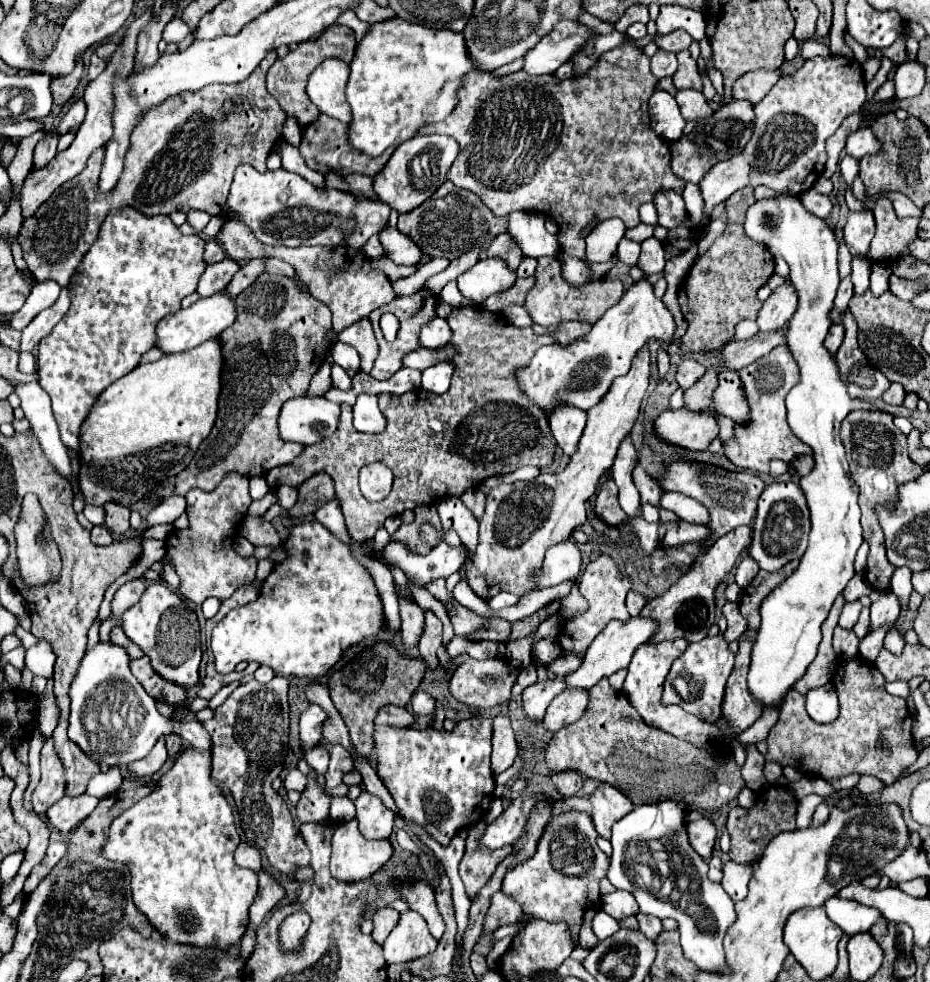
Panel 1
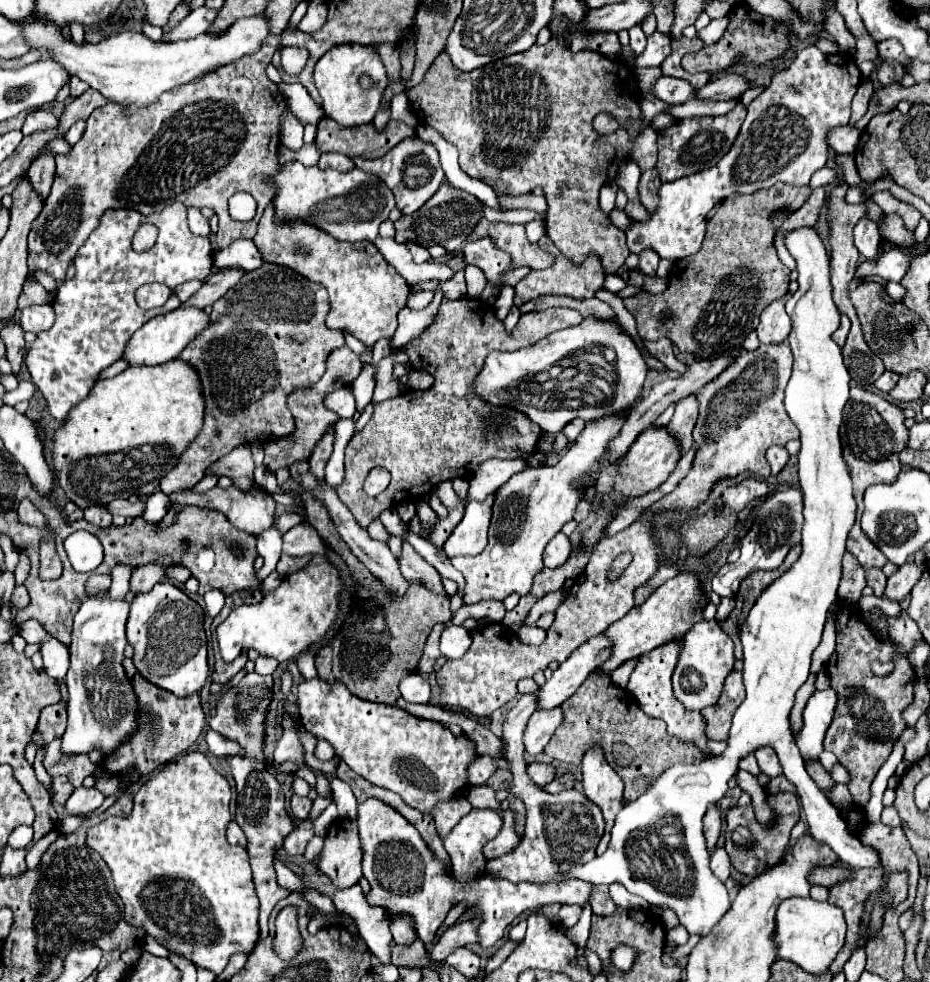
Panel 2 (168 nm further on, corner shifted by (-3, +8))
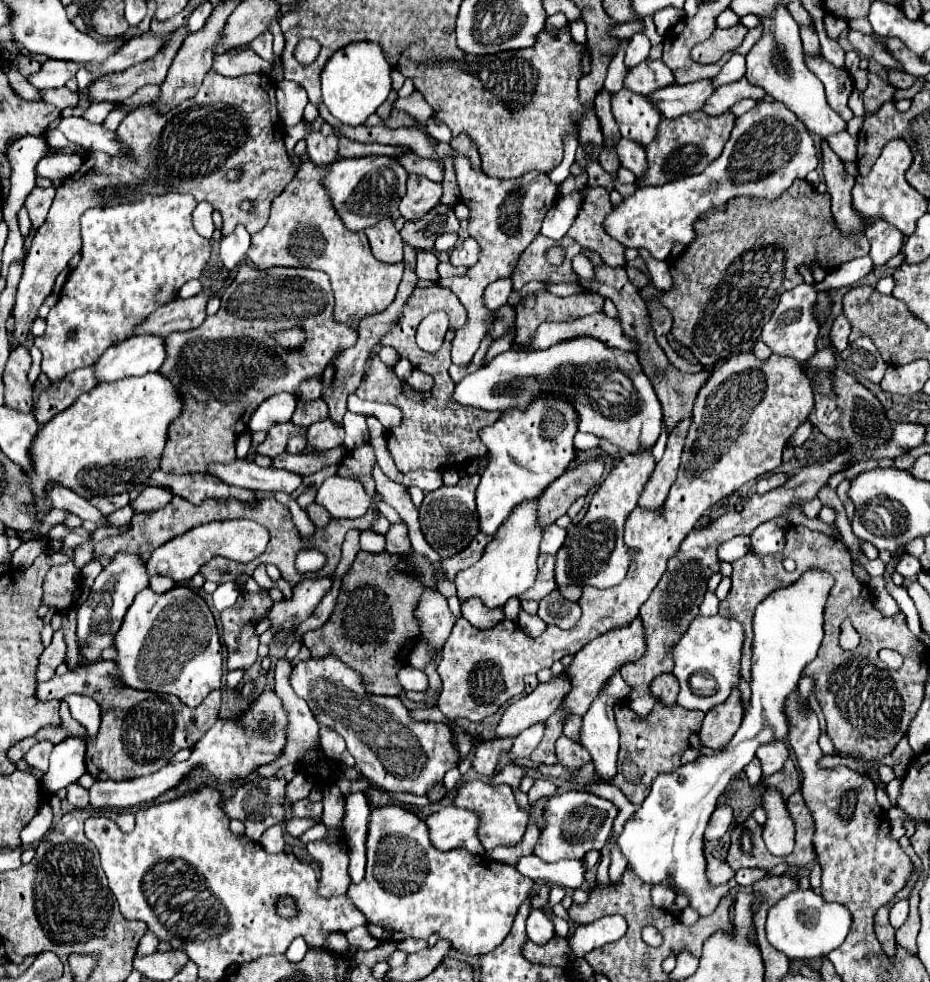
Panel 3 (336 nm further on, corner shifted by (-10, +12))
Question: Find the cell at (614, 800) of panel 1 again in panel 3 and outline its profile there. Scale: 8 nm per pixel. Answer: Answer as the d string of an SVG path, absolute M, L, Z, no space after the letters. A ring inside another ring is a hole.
M615 672L613 678L609 678L609 682L605 684L605 688L599 692L597 700L593 700L589 712L583 716L583 728L581 728L581 746L589 750L593 764L595 764L595 772L599 774L601 780L609 780L617 774L617 750L619 750L619 732L615 726L615 718L613 718L613 702L617 698L627 698L629 696L629 686L621 680L621 674Z

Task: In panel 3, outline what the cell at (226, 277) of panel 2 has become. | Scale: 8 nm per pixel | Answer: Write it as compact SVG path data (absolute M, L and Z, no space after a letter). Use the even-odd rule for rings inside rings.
M203 288L193 298L177 298L171 304L165 304L165 308L159 308L149 316L141 328L137 328L135 334L157 334L157 336L169 336L169 332L177 330L191 330L203 324L207 316L207 302L217 296L211 288Z

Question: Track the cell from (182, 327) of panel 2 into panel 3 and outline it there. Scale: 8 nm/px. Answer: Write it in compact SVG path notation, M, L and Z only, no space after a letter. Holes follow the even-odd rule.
M155 334L129 336L125 344L115 344L93 364L99 382L119 380L127 376L143 376L157 372L167 358L165 338Z

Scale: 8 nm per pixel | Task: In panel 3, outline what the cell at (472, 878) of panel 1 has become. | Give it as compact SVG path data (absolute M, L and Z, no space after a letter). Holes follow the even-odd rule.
M483 780L463 782L455 794L455 806L481 814L479 836L481 836L481 844L485 850L493 850L497 846L517 846L523 840L523 834L525 834L525 828L529 822L529 812L525 812L515 802L515 794L513 794L511 786L507 786L507 784L493 786L493 784L485 784Z

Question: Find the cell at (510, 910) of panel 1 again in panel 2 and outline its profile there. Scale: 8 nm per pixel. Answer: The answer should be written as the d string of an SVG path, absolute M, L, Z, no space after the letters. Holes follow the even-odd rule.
M464 920L464 922L458 922L454 924L452 928L448 928L438 944L434 944L432 948L428 948L428 958L432 962L442 962L448 954L452 954L454 950L466 946L466 944L472 944L474 940L478 940L476 936L476 928L478 928L478 920Z

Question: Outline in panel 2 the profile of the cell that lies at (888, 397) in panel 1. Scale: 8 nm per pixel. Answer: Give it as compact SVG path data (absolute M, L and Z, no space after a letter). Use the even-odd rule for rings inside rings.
M886 370L876 382L874 382L874 386L878 388L878 390L882 390L882 392L890 392L894 386L896 386L896 382L898 382L898 374L896 372L890 372L890 370Z

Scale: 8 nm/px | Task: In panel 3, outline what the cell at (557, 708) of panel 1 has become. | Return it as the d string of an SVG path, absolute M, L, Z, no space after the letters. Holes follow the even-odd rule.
M539 722L539 724L533 724L531 728L527 728L525 732L521 732L517 738L515 738L515 744L513 744L513 750L509 752L511 758L527 758L531 756L531 752L539 746L539 742L543 740L543 734L545 734L545 724Z

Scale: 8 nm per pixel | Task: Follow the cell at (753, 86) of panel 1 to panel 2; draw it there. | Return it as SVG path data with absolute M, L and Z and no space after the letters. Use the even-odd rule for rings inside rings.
M720 74L714 80L710 80L706 86L696 90L696 98L700 100L732 100L736 96L742 96L750 88L748 80L736 76L736 74Z

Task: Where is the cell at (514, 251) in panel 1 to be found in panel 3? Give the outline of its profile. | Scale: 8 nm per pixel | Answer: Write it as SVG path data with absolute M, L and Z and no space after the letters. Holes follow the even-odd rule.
M467 238L467 240L461 242L461 246L451 250L451 264L453 266L467 266L469 268L469 266L477 264L479 254L481 254L481 246L477 244L477 240Z

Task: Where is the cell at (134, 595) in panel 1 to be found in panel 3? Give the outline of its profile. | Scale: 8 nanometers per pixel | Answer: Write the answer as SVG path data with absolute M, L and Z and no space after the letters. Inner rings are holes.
M227 520L227 522L209 522L197 528L191 528L189 532L165 542L157 550L153 550L151 558L147 560L147 576L167 576L173 578L175 582L185 582L191 580L199 568L211 560L213 556L225 556L235 562L251 562L259 554L265 552L265 546L269 542L269 532L253 520Z

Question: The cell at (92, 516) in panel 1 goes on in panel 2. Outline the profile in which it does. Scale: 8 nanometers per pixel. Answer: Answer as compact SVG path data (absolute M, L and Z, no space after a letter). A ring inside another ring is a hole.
M114 500L108 504L108 510L112 514L120 514L124 518L140 518L146 510L146 502L128 502L128 500Z

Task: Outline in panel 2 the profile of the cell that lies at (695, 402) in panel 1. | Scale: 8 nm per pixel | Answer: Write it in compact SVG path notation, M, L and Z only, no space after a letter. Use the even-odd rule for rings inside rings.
M688 396L676 404L676 412L668 424L670 436L674 436L680 442L682 454L686 454L692 448L692 428L698 418L698 402L694 396Z

